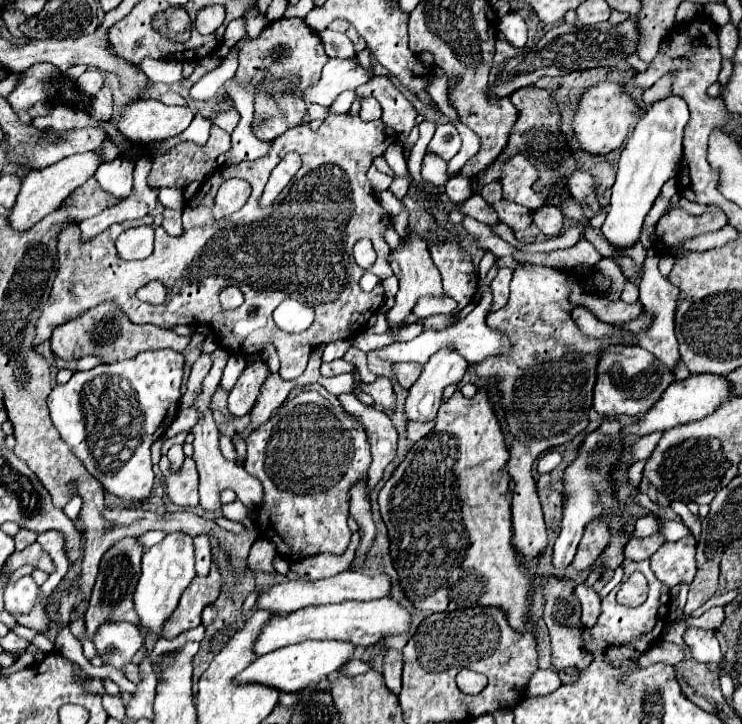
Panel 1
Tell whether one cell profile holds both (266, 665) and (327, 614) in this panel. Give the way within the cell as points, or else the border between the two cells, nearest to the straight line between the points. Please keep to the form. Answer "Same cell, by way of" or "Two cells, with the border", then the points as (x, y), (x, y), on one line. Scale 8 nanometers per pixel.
Two cells, with the border (257, 658), (276, 649), (309, 640), (336, 640), (355, 646)

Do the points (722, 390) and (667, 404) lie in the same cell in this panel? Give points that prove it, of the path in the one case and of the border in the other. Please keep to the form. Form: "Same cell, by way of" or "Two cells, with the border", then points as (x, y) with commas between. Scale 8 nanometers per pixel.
Same cell, by way of (694, 399)

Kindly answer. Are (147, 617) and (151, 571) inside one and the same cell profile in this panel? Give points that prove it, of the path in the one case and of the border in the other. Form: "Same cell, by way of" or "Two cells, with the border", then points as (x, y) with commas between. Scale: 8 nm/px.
Same cell, by way of (148, 594)

